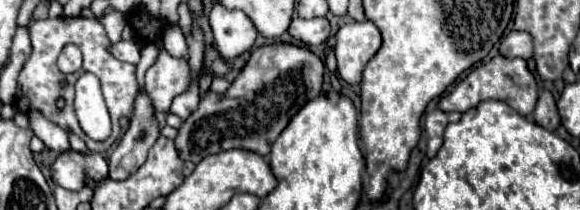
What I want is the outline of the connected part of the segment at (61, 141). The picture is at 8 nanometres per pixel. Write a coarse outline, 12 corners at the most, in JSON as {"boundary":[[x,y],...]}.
{"boundary":[[30,113],[30,127],[52,151],[70,149],[68,133]]}

